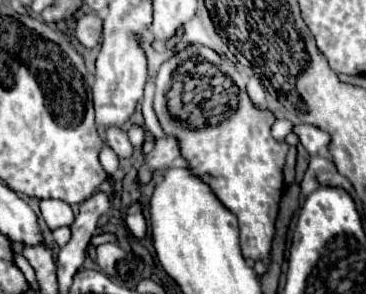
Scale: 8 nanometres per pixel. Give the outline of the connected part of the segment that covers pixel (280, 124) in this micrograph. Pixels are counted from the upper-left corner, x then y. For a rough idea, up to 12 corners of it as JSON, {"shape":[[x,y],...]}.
{"shape":[[276,120],[272,126],[272,136],[276,140],[292,132],[296,124],[290,120]]}

